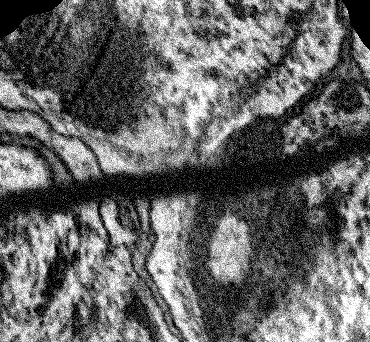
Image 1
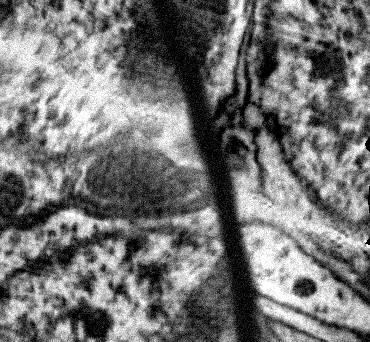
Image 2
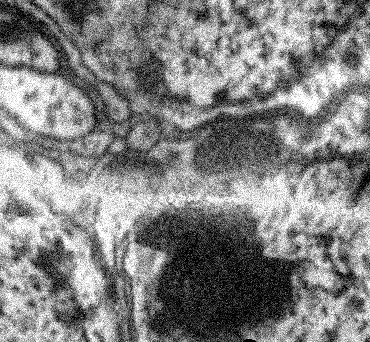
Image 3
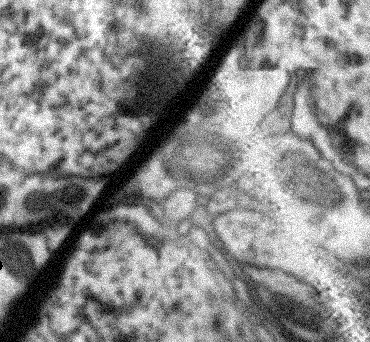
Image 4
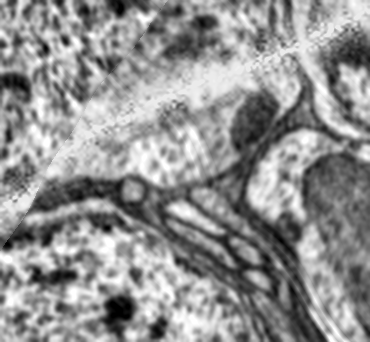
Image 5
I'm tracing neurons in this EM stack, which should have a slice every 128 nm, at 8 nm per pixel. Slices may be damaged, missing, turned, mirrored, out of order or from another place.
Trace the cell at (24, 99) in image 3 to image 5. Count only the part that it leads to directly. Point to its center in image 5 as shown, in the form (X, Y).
(184, 211)

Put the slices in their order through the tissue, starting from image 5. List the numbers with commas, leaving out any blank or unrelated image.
5, 4, 3, 2, 1

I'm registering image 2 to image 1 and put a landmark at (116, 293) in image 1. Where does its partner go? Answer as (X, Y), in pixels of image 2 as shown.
(290, 74)

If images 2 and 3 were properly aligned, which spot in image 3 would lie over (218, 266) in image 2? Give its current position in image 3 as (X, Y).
(155, 78)

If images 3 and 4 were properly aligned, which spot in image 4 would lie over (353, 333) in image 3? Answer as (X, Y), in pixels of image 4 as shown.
(80, 3)

